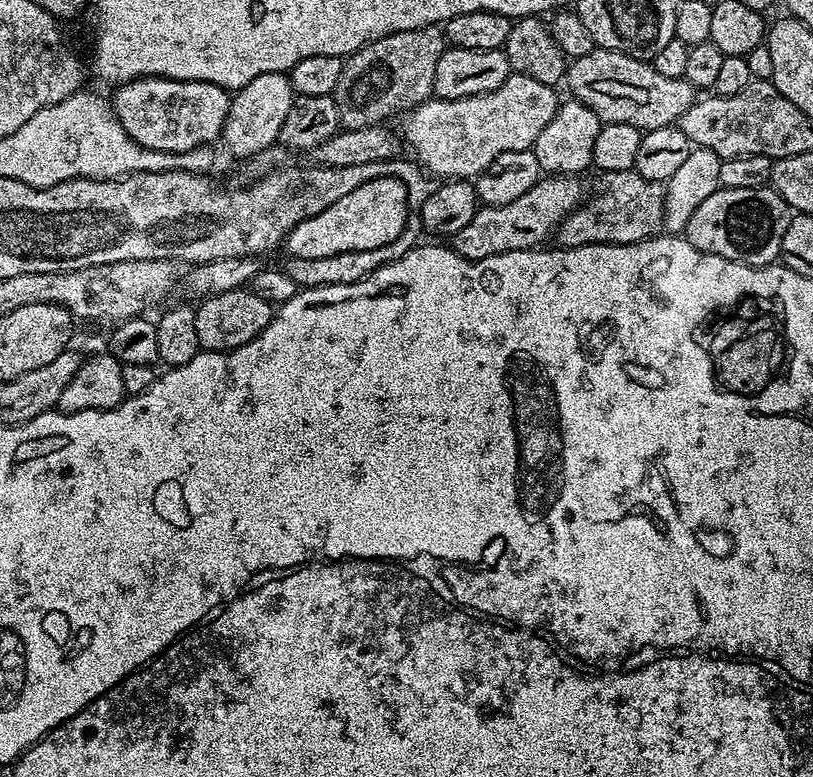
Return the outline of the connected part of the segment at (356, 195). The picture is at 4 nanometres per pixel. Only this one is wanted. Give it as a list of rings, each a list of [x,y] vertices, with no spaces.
[[[381,174],[375,180],[367,180],[361,188],[355,188],[350,194],[346,194],[342,198],[338,198],[336,204],[331,204],[326,210],[322,210],[316,216],[310,217],[308,220],[303,220],[297,224],[286,237],[286,245],[293,253],[291,254],[297,260],[327,260],[330,256],[339,256],[342,252],[373,252],[375,248],[386,248],[389,244],[393,244],[396,240],[401,239],[405,235],[404,223],[408,220],[408,192],[404,189],[404,184],[400,180],[395,180],[392,176]]]

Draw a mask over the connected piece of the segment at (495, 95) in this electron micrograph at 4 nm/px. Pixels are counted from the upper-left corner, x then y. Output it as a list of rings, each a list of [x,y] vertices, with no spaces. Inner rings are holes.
[[[512,74],[502,86],[480,96],[461,100],[429,98],[403,117],[404,140],[430,171],[444,176],[440,178],[475,178],[498,154],[522,152],[535,145],[538,134],[552,121],[558,107],[558,99],[552,92],[555,91],[551,84]]]

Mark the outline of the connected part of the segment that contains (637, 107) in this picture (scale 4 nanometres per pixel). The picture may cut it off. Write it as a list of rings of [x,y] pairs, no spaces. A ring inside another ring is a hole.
[[[593,50],[575,57],[566,68],[567,84],[571,95],[604,124],[629,124],[641,130],[675,125],[694,103],[694,89],[687,80],[666,78],[651,63],[622,52]]]

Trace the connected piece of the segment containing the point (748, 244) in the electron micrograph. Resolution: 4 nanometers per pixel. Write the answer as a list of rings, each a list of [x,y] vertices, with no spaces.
[[[771,186],[734,190],[717,188],[694,214],[682,233],[685,240],[706,254],[721,256],[752,268],[766,268],[780,260],[782,237],[794,213],[788,203]]]

